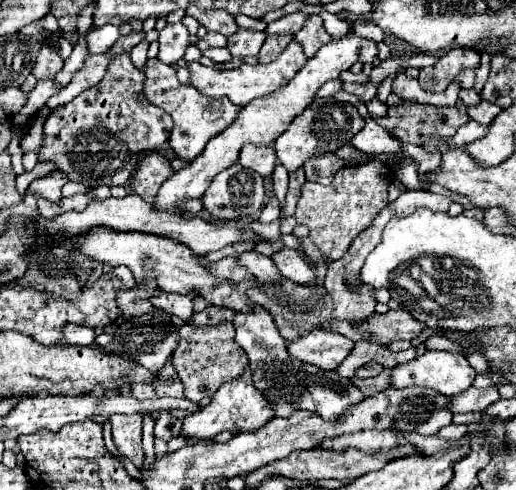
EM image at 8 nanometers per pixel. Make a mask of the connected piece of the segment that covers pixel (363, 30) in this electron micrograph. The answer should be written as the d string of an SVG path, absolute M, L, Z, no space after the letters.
M359 25L359 27L353 27L353 31L357 33L357 35L363 35L363 37L367 37L367 39L373 39L373 41L383 41L385 39L385 33L381 31L381 27L375 27L375 25Z

